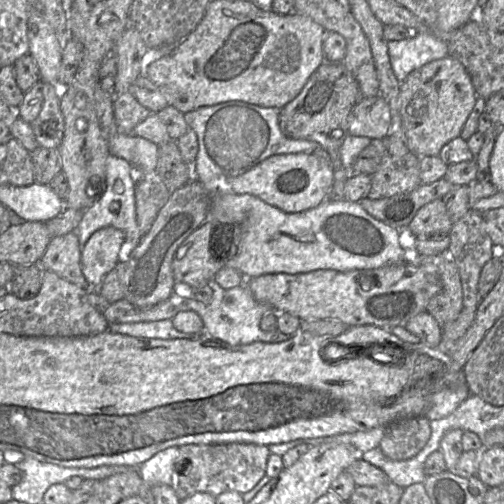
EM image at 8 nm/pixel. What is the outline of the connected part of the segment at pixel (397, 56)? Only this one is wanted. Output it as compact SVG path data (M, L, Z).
M412 33L407 39L387 43L391 67L400 83L412 71L448 56L448 46L445 41L432 33Z

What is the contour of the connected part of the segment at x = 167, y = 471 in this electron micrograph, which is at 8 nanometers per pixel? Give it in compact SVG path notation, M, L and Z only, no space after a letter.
M171 446L163 449L140 464L137 469L148 487L157 484L170 485L174 461L179 454L179 447Z

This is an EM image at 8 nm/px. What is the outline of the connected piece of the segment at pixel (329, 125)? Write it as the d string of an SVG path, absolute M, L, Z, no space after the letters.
M325 60L309 77L301 92L279 111L279 127L285 136L316 142L330 154L334 181L326 200L344 199L347 171L341 164L340 148L349 135L350 114L360 100L359 85L344 63Z

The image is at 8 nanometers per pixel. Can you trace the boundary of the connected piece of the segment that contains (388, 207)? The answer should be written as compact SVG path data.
M442 178L430 184L421 184L408 193L381 199L366 197L358 203L376 220L401 230L408 227L420 208L442 199L453 188L453 184Z

